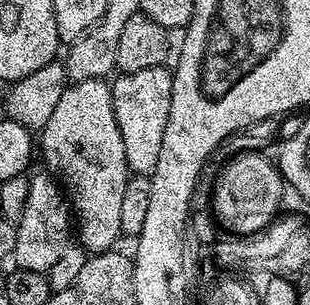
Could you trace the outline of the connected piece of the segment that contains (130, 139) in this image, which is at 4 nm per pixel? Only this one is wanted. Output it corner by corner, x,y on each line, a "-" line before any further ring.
165,66
143,68
143,72
118,73
112,79
113,107
119,132
123,136
123,152
130,171
137,176
151,176
159,164
159,148
163,148
163,132
171,112
173,70

